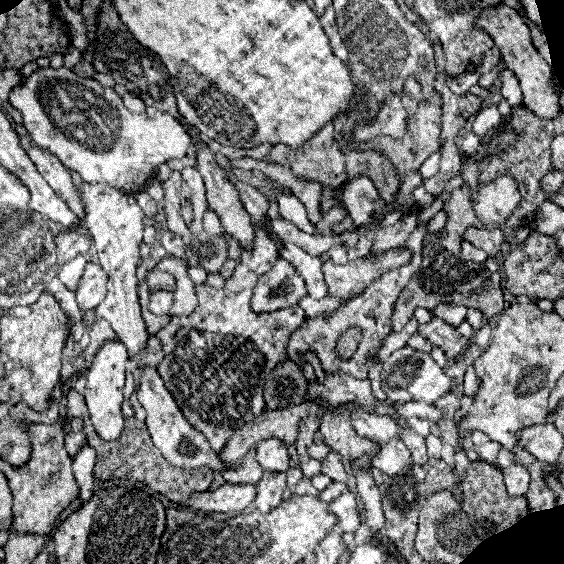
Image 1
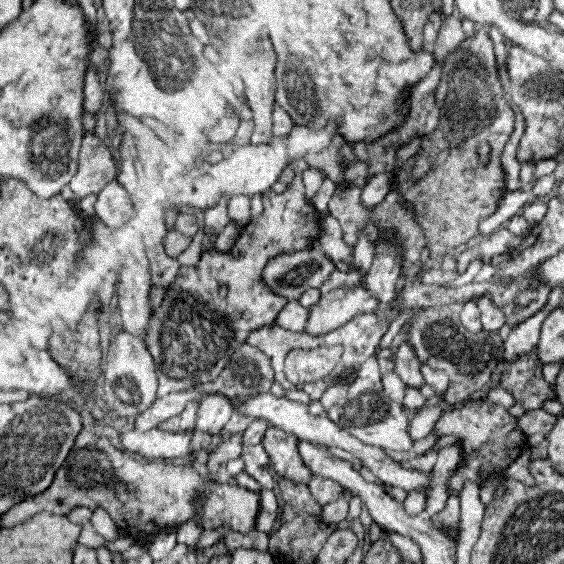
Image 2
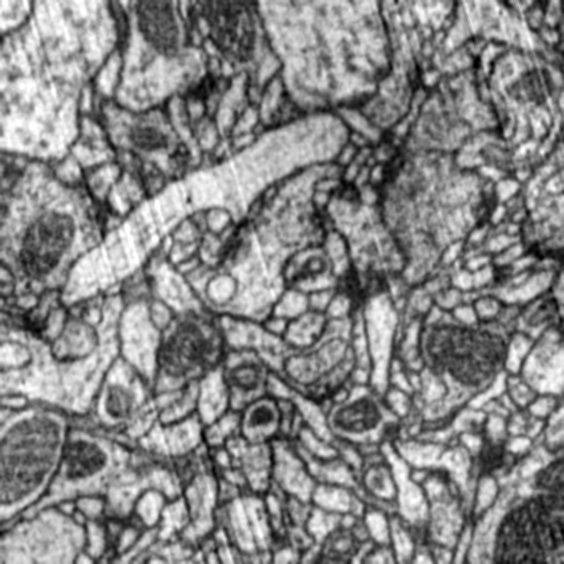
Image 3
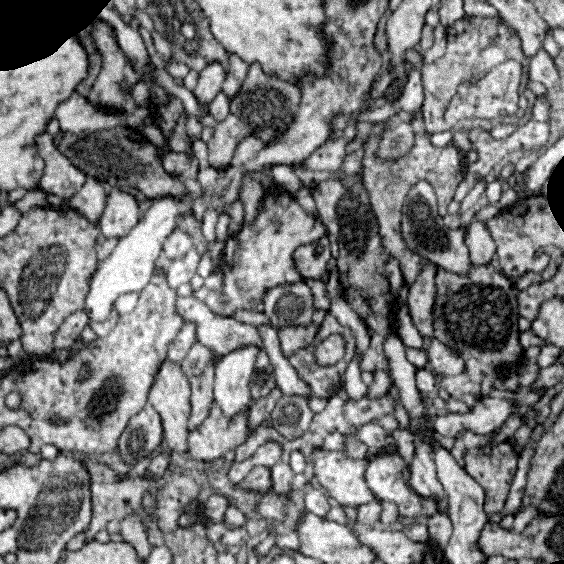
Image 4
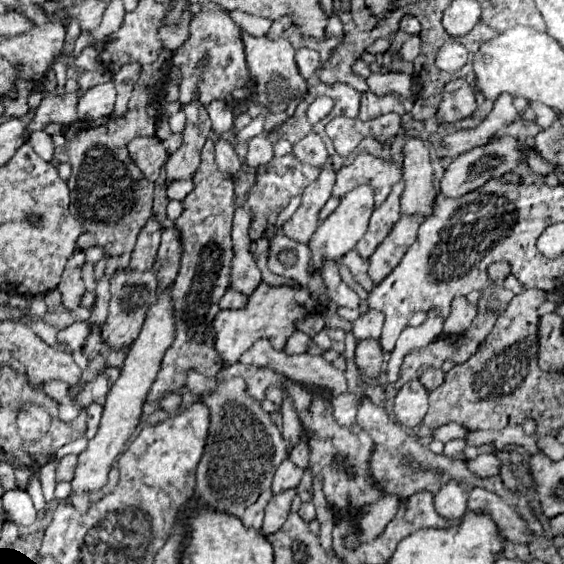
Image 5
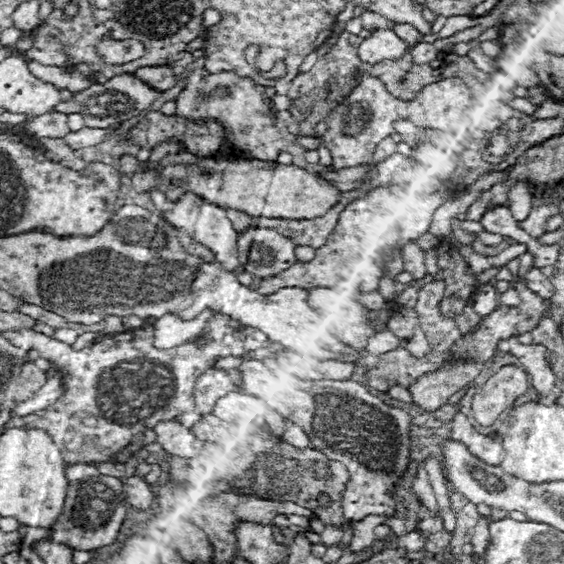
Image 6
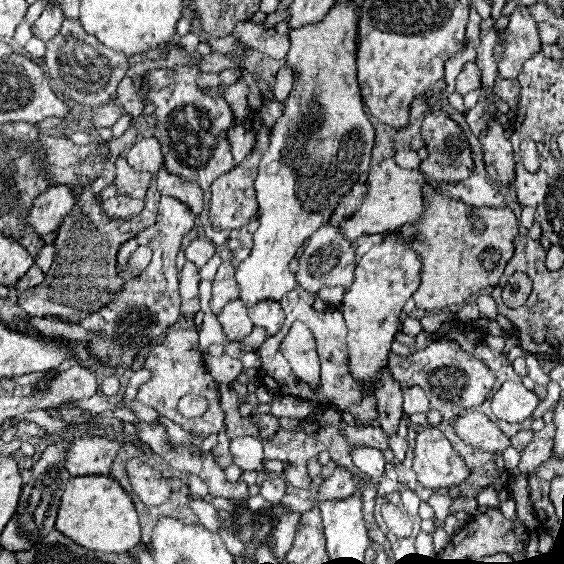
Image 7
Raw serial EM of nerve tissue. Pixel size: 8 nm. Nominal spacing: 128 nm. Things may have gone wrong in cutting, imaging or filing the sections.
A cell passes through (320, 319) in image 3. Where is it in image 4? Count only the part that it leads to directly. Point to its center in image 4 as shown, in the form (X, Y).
(292, 339)

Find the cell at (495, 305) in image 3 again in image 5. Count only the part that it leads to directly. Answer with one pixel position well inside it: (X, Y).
(70, 286)

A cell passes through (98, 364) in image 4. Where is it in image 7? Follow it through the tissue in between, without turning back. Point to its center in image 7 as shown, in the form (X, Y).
(145, 307)

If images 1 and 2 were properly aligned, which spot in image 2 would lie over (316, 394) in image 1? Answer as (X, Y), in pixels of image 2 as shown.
(270, 393)

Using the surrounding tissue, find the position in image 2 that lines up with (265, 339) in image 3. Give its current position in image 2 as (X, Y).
(269, 334)

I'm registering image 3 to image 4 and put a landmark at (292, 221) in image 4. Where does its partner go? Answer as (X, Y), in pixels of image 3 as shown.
(303, 224)

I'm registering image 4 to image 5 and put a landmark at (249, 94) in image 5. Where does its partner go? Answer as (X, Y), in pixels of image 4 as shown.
(371, 451)

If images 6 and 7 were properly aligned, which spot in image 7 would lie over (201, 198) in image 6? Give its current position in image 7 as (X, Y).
(379, 215)

